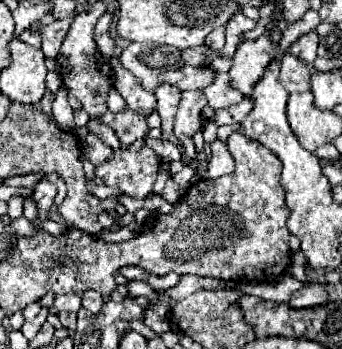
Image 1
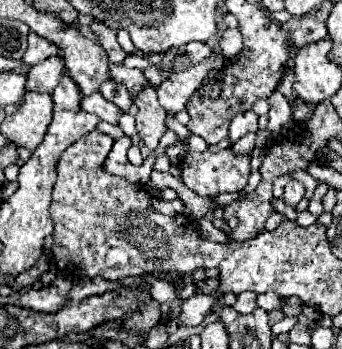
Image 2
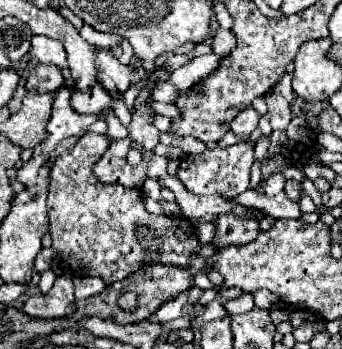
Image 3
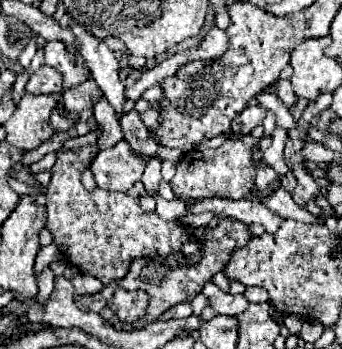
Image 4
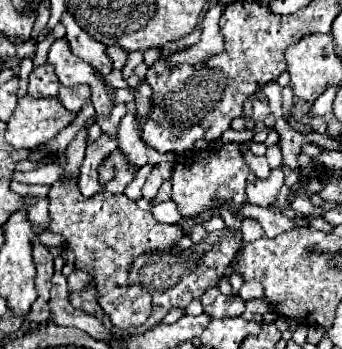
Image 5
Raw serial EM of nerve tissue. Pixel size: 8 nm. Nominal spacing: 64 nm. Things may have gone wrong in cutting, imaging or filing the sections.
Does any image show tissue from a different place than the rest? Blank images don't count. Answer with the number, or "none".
none

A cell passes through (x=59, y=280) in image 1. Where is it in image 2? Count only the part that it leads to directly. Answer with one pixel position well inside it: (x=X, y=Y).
(x=102, y=227)

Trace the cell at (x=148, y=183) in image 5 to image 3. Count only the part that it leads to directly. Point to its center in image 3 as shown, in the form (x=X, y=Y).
(x=158, y=166)

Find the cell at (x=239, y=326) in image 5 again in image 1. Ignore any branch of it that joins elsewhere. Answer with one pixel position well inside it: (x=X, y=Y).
(x=132, y=347)

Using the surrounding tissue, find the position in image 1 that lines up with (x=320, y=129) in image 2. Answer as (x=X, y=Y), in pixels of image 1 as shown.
(x=21, y=129)

